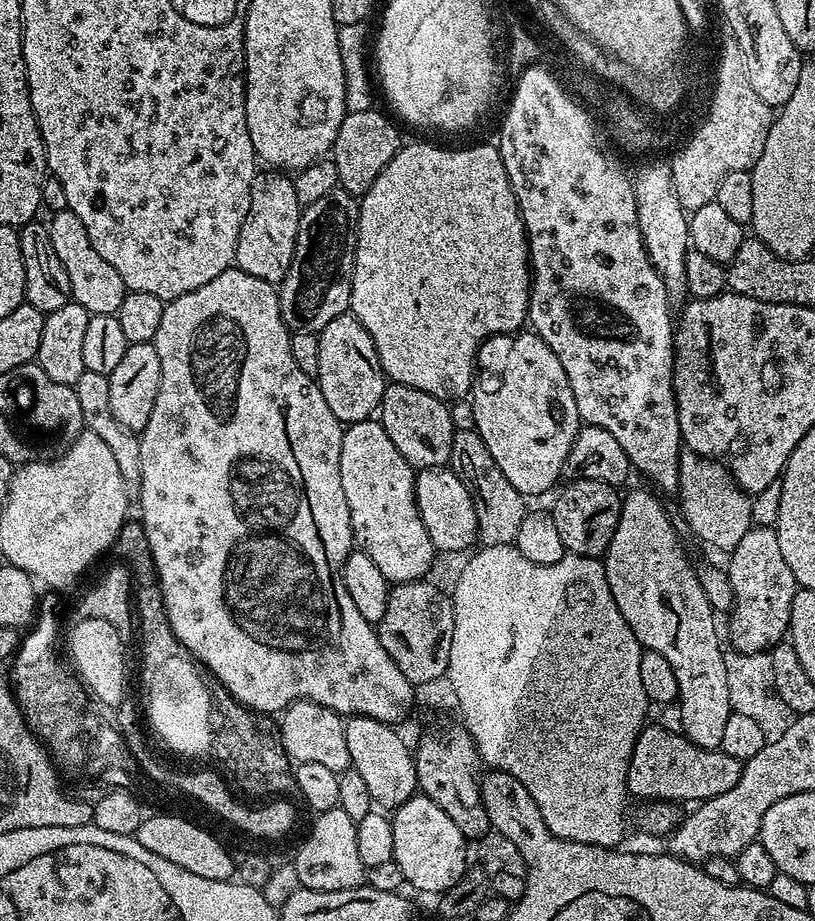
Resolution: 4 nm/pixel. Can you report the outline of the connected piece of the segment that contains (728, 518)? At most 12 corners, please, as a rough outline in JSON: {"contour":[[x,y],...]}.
{"contour":[[681,451],[680,512],[731,553],[754,526],[727,464]]}

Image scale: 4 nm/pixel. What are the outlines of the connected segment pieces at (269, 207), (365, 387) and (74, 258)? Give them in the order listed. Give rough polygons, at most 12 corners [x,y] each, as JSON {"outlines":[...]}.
{"outlines":[[[257,171],[235,267],[281,284],[301,211],[291,175]],[[356,316],[326,322],[318,374],[347,426],[375,417],[386,377]],[[53,212],[50,246],[71,303],[114,316],[122,274],[94,250],[73,212]]]}

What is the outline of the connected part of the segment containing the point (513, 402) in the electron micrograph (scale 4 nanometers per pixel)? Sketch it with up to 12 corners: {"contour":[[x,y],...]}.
{"contour":[[531,330],[500,385],[473,391],[475,432],[510,486],[557,487],[582,421]]}

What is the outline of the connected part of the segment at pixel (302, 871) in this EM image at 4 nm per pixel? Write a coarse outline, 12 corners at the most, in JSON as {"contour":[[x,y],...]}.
{"contour":[[315,817],[294,863],[302,888],[365,883],[356,821]]}

